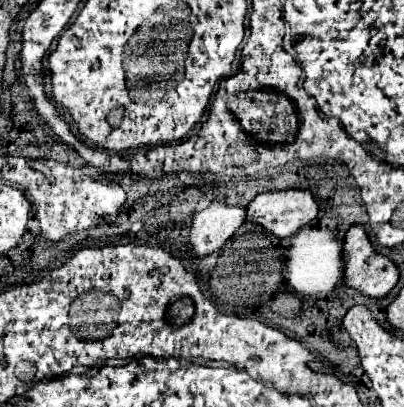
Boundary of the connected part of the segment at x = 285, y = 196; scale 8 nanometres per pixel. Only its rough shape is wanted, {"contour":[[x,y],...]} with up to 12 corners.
{"contour":[[308,190],[262,192],[248,220],[288,238],[314,220]]}

